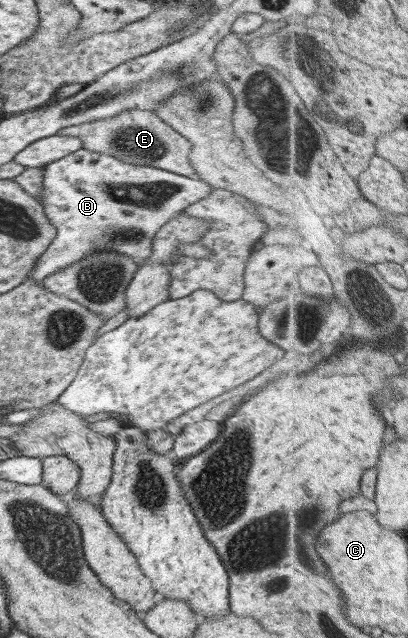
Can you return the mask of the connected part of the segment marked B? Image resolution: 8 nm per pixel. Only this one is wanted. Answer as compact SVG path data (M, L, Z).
M84 149L41 169L44 187L41 206L56 233L26 277L37 283L93 251L115 251L138 263L146 260L151 254L151 239L160 227L177 212L206 198L212 189L200 177L194 179L159 168L126 164Z

